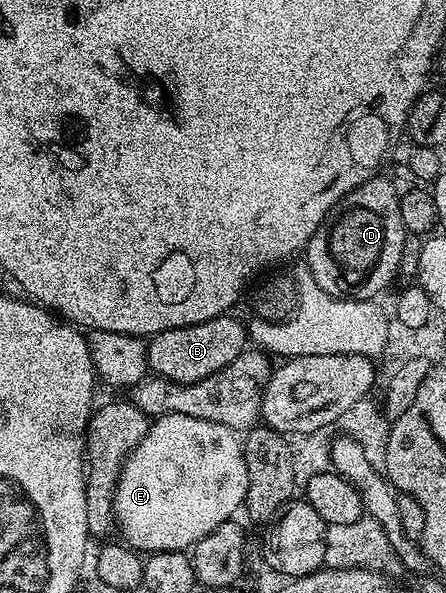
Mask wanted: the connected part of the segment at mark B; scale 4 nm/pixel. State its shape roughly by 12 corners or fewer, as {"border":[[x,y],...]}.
{"border":[[219,315],[151,336],[148,369],[197,383],[249,342]]}

